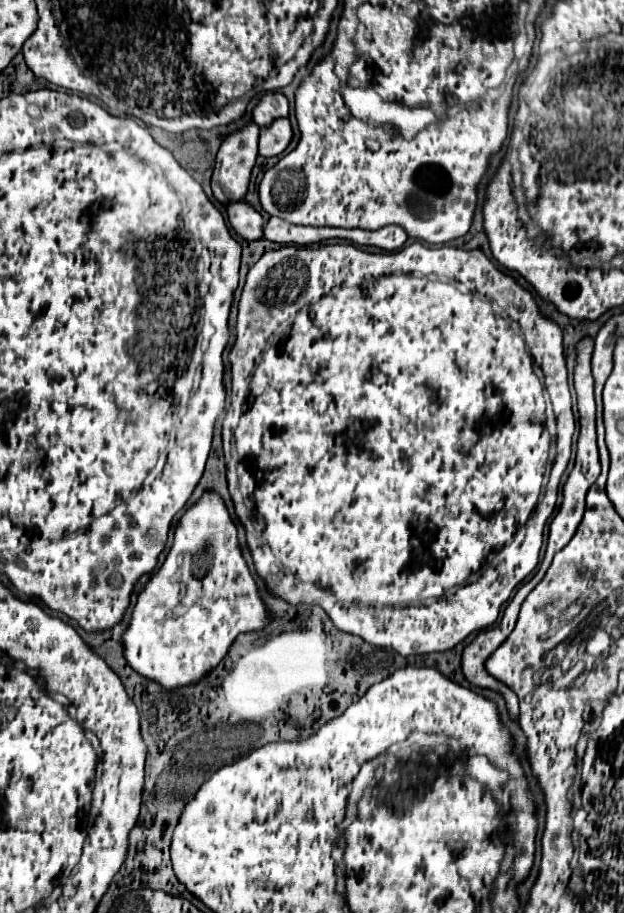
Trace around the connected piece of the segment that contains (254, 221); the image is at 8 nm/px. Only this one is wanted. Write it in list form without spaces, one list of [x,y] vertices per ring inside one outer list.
[[[237,200],[227,204],[227,218],[233,230],[245,238],[245,240],[257,240],[261,238],[261,228],[263,228],[263,218],[261,214],[251,208],[245,200]]]

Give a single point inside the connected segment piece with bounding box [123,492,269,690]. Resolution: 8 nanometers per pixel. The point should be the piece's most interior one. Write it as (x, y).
(185, 619)

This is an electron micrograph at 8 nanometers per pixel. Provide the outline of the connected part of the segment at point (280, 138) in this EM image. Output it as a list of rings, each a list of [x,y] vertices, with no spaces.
[[[275,118],[269,126],[261,128],[259,136],[259,154],[261,156],[279,156],[291,142],[293,132],[287,118]]]

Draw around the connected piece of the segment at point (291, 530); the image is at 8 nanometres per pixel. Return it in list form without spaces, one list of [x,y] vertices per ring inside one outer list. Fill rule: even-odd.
[[[413,242],[401,248],[397,254],[367,252],[353,244],[281,246],[267,250],[247,272],[239,300],[237,338],[231,348],[229,362],[233,384],[247,384],[249,394],[241,420],[235,428],[237,464],[241,464],[237,466],[237,475],[234,467],[231,467],[232,470],[227,471],[226,476],[229,484],[238,484],[239,476],[239,492],[235,492],[233,486],[230,493],[234,503],[237,506],[245,504],[253,516],[251,524],[245,526],[249,514],[245,516],[245,512],[239,512],[241,508],[237,508],[257,576],[263,578],[271,596],[281,598],[293,606],[321,606],[337,630],[357,634],[373,646],[391,648],[403,656],[451,650],[471,632],[495,624],[501,604],[509,600],[515,586],[537,566],[545,522],[557,502],[557,488],[571,456],[571,438],[575,430],[565,368],[563,331],[555,320],[539,312],[539,306],[529,290],[525,290],[513,276],[497,270],[481,250],[461,250],[455,246],[429,248],[421,242]],[[509,320],[515,320],[521,326],[525,334],[523,340],[507,324]],[[527,350],[545,374],[545,386],[551,394],[553,412],[557,418],[557,458],[545,488],[543,474],[549,462],[551,434],[545,424],[543,384],[533,372],[533,362]]]

